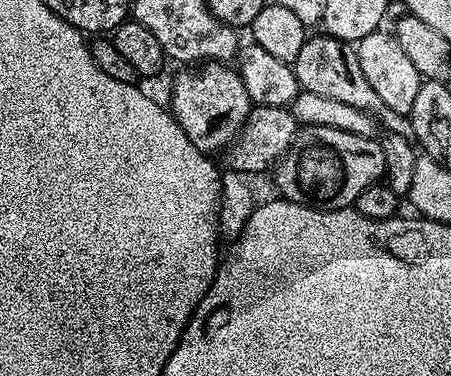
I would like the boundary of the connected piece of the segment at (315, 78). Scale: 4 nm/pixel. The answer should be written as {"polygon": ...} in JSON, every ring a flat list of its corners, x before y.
{"polygon":[[325,34,311,35,304,42,304,50,300,50,292,67,301,90,312,91,323,98,334,98,371,114,383,107,380,95,369,85,361,70,360,58,353,43]]}

